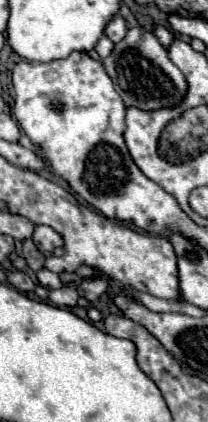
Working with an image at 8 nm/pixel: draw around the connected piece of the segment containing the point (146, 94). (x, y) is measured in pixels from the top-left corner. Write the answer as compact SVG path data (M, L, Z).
M132 27L128 29L124 41L126 43L116 43L110 57L102 61L122 101L144 111L178 105L186 95L186 79L182 71L168 59L168 51L160 45L156 35L142 27Z

